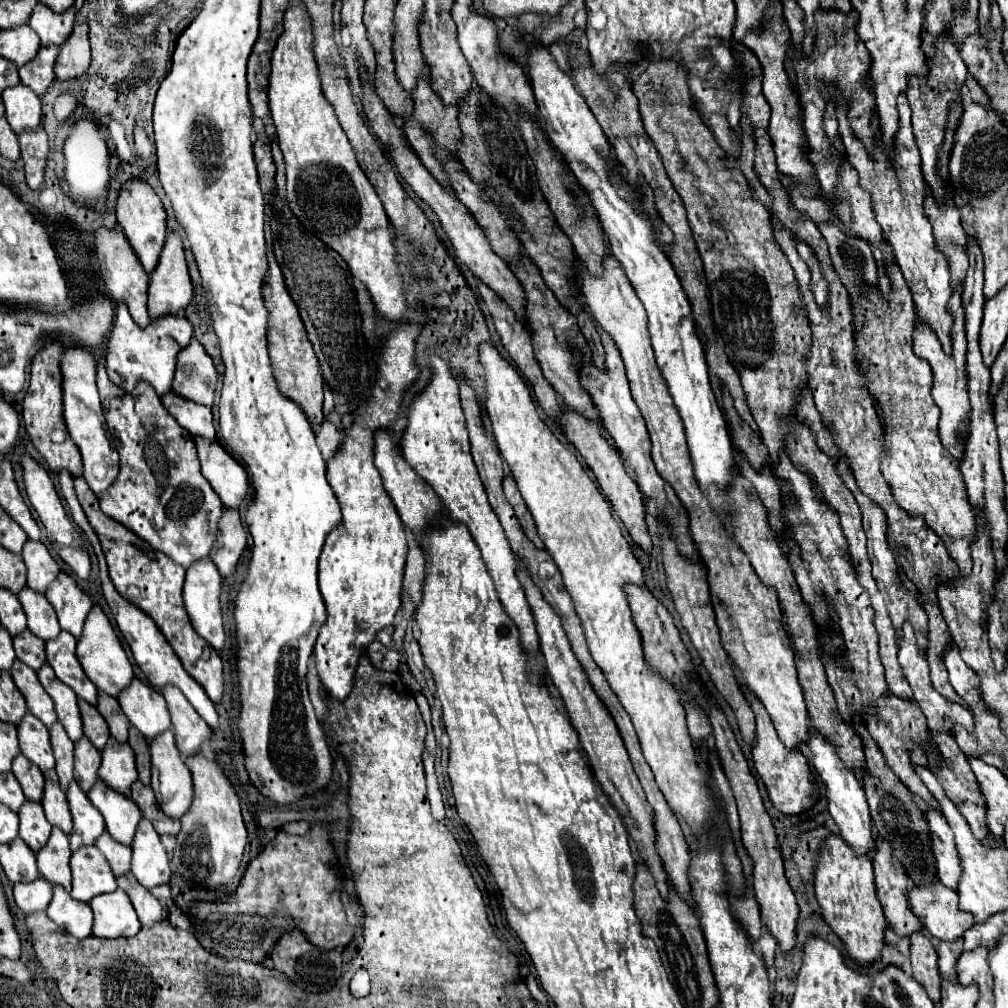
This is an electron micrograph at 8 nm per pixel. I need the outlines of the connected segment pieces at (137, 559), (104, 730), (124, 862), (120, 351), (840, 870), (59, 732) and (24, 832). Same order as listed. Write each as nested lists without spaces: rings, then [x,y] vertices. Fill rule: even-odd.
[[[75,476],[75,494],[79,498],[79,502],[83,504],[83,510],[89,518],[89,524],[93,526],[95,534],[101,540],[103,546],[103,554],[107,558],[107,566],[109,566],[109,576],[115,584],[115,588],[125,596],[125,590],[129,586],[137,586],[139,588],[139,596],[133,598],[133,604],[139,606],[143,612],[147,612],[155,624],[159,626],[159,630],[163,632],[163,636],[167,638],[167,642],[173,646],[175,654],[179,656],[179,660],[183,662],[183,668],[189,672],[191,678],[195,678],[203,690],[207,692],[207,696],[219,704],[223,698],[223,662],[217,656],[217,650],[205,642],[191,626],[185,604],[183,604],[183,580],[185,580],[185,568],[177,566],[173,560],[169,560],[163,552],[155,552],[145,540],[141,540],[137,534],[133,534],[129,528],[125,528],[123,524],[115,522],[113,518],[105,516],[97,504],[97,496],[93,494],[93,490],[87,486],[83,476]]]
[[[79,700],[79,710],[81,710],[81,720],[83,720],[83,732],[85,736],[93,742],[97,750],[103,750],[107,740],[109,740],[109,726],[105,718],[97,712],[95,706],[91,706],[85,700]]]
[[[103,832],[97,838],[95,846],[105,854],[115,876],[125,874],[131,868],[131,846],[125,846],[125,844],[113,840],[113,836],[109,832]]]
[[[125,304],[117,306],[113,328],[105,344],[105,366],[109,378],[127,390],[133,390],[137,380],[147,380],[159,396],[171,390],[177,352],[189,344],[193,336],[193,326],[185,316],[161,316],[161,320],[151,320],[147,328],[137,328]]]
[[[831,836],[823,842],[815,870],[815,896],[829,928],[841,938],[851,960],[861,966],[871,966],[885,944],[887,920],[875,892],[875,876],[871,860],[857,856],[841,836]]]
[[[61,722],[51,726],[51,748],[55,754],[55,770],[59,776],[61,790],[67,792],[69,782],[73,780],[73,740],[67,736]]]
[[[25,802],[19,808],[19,836],[27,842],[27,846],[37,852],[39,848],[45,846],[51,834],[51,824],[45,818],[45,812],[39,802]]]

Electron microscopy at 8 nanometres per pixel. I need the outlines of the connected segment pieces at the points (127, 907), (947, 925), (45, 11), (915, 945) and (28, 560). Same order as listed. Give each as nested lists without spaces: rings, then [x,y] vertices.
[[[117,888],[115,892],[95,896],[89,902],[93,910],[93,934],[105,938],[119,938],[119,936],[135,936],[141,928],[137,920],[135,908],[129,896]]]
[[[941,882],[911,888],[909,904],[913,914],[925,924],[927,932],[939,940],[953,942],[975,924],[973,914],[959,910],[957,892],[945,888]]]
[[[37,4],[31,12],[29,26],[39,34],[41,44],[63,44],[73,30],[75,8],[71,6],[67,12],[53,12],[45,4]]]
[[[921,932],[911,936],[911,966],[913,966],[913,978],[927,990],[933,1004],[939,1004],[941,976],[937,968],[937,952],[931,940]]]
[[[27,540],[21,556],[27,566],[27,586],[37,592],[45,592],[45,588],[57,578],[59,564],[53,560],[43,542]]]

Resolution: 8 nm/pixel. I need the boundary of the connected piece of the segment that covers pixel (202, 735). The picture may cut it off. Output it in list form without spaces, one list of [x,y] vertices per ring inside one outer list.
[[[165,686],[161,688],[163,698],[167,700],[167,708],[171,714],[171,724],[173,724],[173,734],[175,734],[175,744],[183,756],[195,754],[201,750],[201,744],[209,740],[211,728],[207,722],[195,712],[195,708],[185,700],[185,696],[173,688]]]

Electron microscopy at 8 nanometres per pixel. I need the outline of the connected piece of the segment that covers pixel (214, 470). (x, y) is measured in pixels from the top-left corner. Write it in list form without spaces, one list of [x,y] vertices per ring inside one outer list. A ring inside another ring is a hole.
[[[197,436],[195,444],[203,476],[209,480],[227,508],[239,508],[249,486],[245,468],[231,454],[227,454],[217,440],[205,440],[203,436]]]

